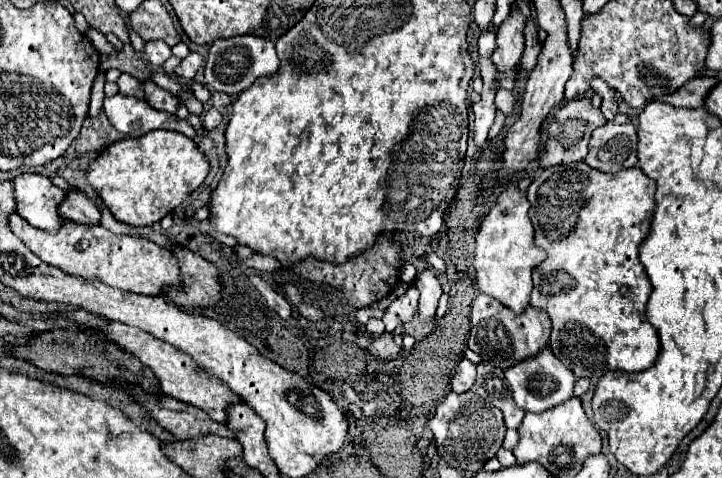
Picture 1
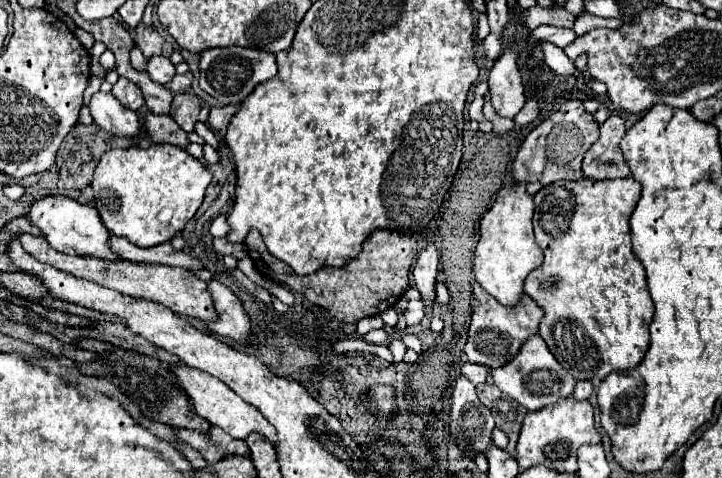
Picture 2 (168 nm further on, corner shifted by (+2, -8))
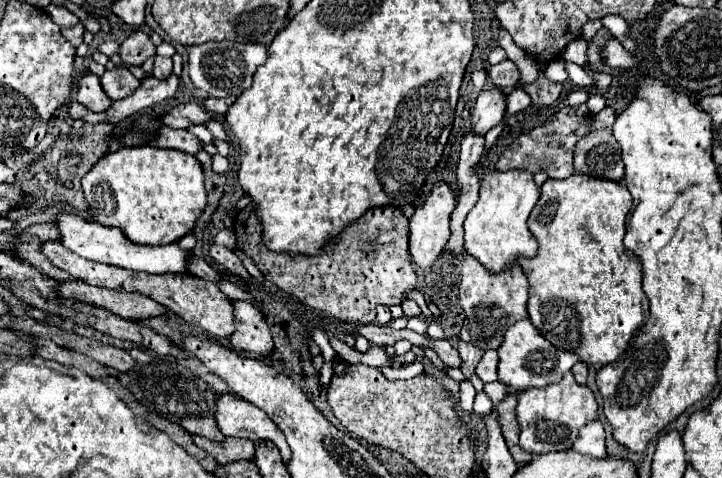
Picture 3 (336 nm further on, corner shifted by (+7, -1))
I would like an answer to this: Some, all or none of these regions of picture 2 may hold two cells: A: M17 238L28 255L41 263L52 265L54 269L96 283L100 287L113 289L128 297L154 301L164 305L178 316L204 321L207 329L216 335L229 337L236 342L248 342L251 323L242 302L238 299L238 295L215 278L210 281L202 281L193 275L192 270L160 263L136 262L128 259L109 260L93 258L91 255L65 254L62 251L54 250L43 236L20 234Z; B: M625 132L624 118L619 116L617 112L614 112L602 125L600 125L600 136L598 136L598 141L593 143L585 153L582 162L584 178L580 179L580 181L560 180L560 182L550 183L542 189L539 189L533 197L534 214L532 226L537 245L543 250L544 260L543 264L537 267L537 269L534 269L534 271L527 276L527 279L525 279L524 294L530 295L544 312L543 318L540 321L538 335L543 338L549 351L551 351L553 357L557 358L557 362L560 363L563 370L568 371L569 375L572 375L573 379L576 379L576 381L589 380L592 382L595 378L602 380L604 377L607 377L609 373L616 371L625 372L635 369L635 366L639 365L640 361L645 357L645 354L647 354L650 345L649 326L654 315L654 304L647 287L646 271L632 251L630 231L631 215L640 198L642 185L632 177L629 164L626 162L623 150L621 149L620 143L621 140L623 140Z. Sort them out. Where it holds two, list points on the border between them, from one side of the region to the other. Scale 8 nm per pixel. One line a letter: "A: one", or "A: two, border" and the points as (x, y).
A: two, border (206, 281), (205, 284), (216, 316), (214, 319), (205, 322)
B: two, border (631, 176), (602, 180), (584, 178)

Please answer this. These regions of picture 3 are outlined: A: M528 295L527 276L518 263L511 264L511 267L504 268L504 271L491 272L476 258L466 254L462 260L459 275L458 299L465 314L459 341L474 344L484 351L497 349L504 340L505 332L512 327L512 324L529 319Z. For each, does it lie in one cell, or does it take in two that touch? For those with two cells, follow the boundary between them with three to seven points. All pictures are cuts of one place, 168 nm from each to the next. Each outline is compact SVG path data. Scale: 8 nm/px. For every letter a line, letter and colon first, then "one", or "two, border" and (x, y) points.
A: one

